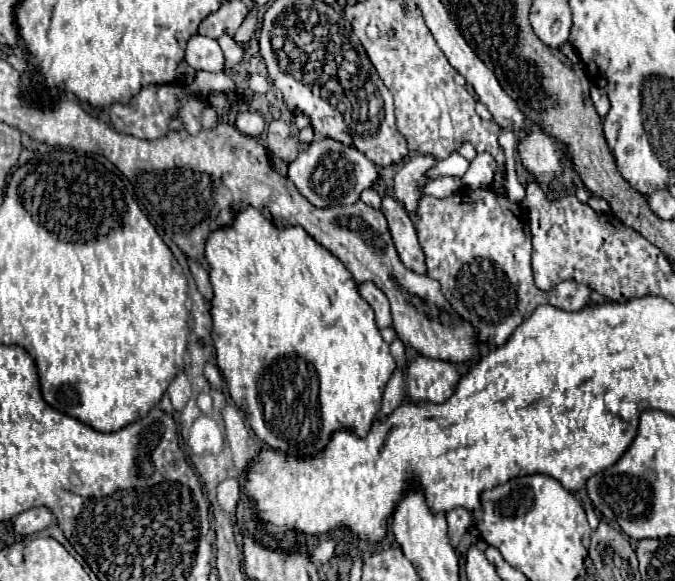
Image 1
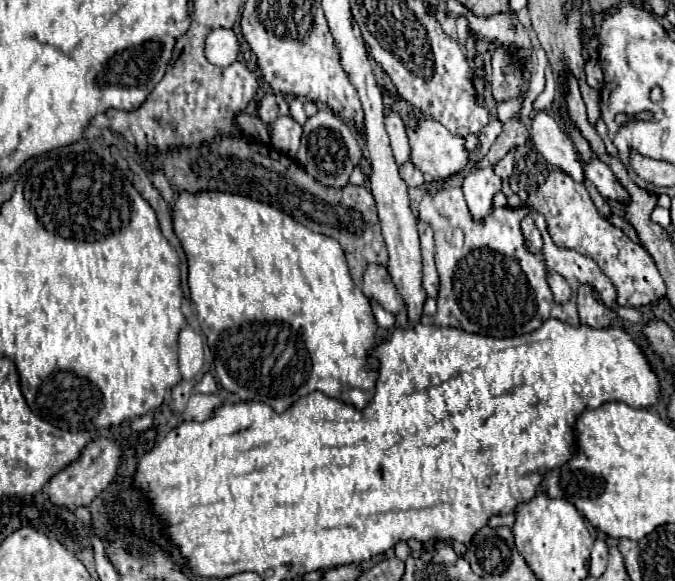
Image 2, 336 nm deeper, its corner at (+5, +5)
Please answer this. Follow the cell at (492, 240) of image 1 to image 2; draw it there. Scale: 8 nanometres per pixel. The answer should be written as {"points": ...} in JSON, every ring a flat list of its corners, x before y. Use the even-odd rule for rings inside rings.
{"points":[[440,187,432,189,420,203,420,221,428,223,436,239,436,269,440,273,440,295,434,325,456,327,468,333,490,337,518,337,536,331,544,319,560,319,572,327,580,325,576,309,576,291,588,283,600,291,608,307,616,307,616,289,600,267,572,249,560,249,552,243,546,219,530,207,502,207,494,209,482,223,474,221,462,189],[530,215,544,239,542,255,532,255,526,247,520,231,520,221],[546,261,546,263,544,263],[552,267,560,273,570,289,572,297,566,305,558,305,552,299,552,291,546,283,546,269]]}

